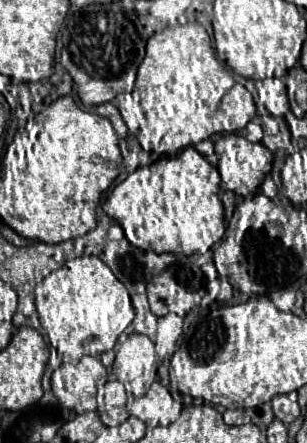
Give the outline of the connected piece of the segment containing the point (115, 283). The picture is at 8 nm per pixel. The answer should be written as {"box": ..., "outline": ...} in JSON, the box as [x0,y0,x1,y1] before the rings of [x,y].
{"box":[35,255,135,363],"outline":[[[91,255],[67,261],[63,267],[37,283],[35,303],[41,325],[51,345],[63,357],[63,363],[77,363],[83,355],[99,357],[101,353],[113,349],[117,337],[135,317],[125,285],[99,257]]]}

